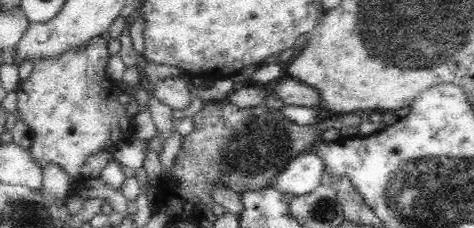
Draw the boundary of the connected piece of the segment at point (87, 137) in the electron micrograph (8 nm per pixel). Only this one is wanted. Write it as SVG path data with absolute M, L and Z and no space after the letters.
M97 35L83 43L83 46L69 48L57 58L35 60L31 76L17 86L17 113L29 129L29 151L32 158L41 168L47 163L55 163L61 167L68 175L73 189L77 189L86 180L79 169L89 155L98 152L111 153L131 134L135 117L127 113L127 105L119 104L119 92L113 90L113 82L106 76L109 58L108 42L101 35Z

